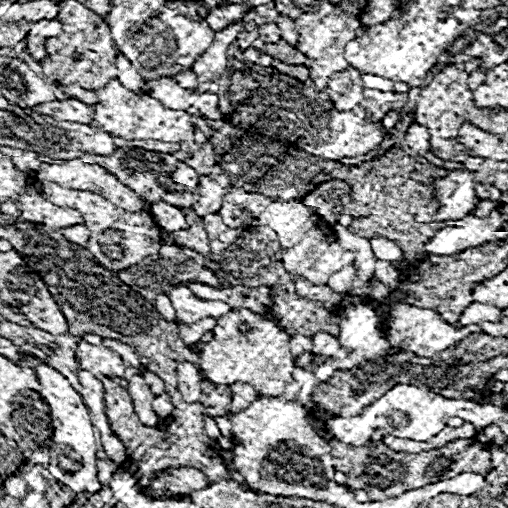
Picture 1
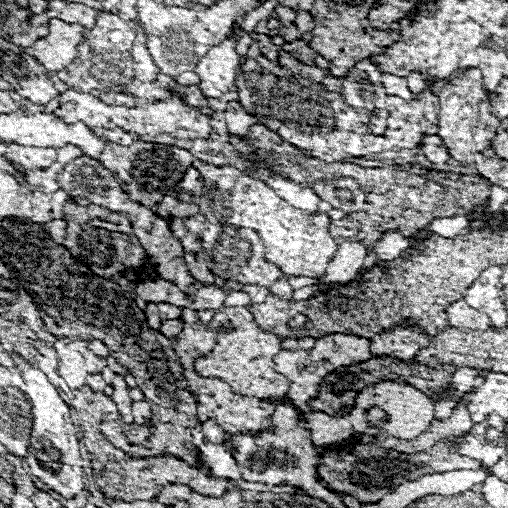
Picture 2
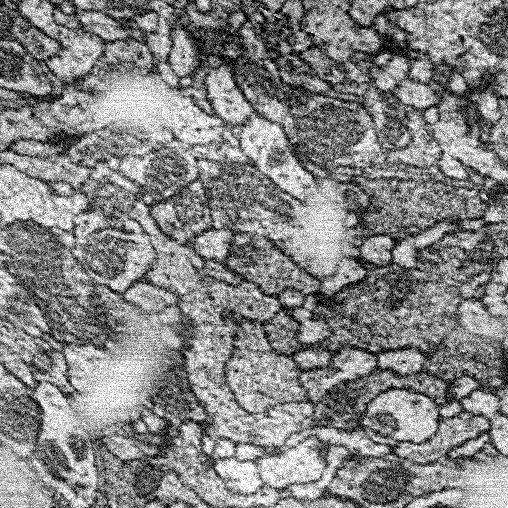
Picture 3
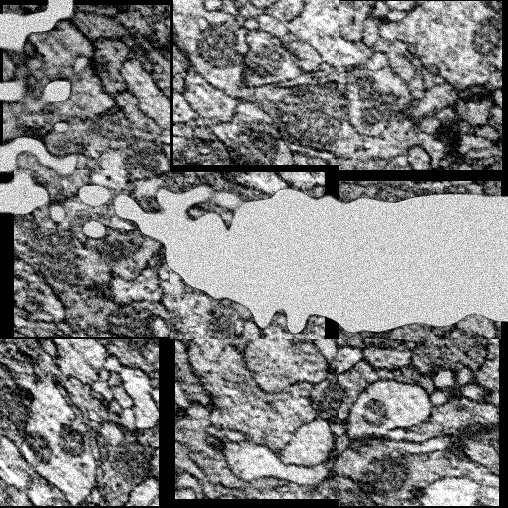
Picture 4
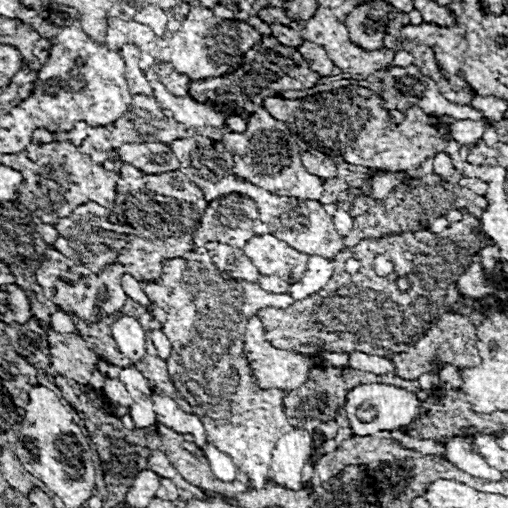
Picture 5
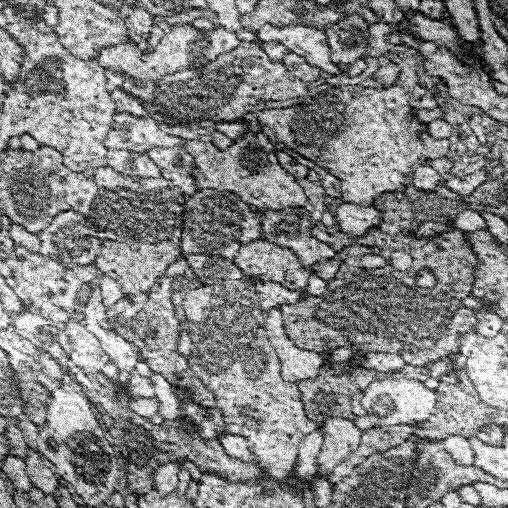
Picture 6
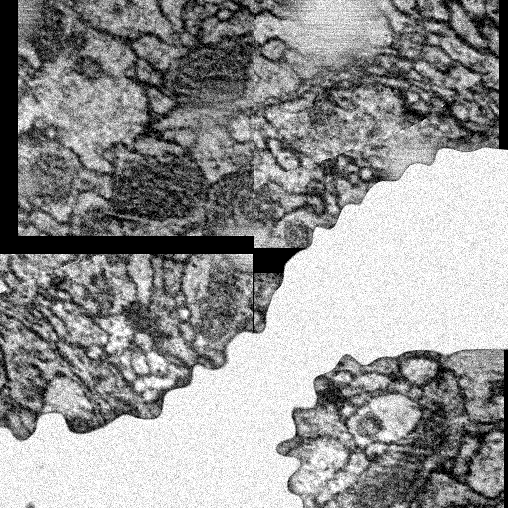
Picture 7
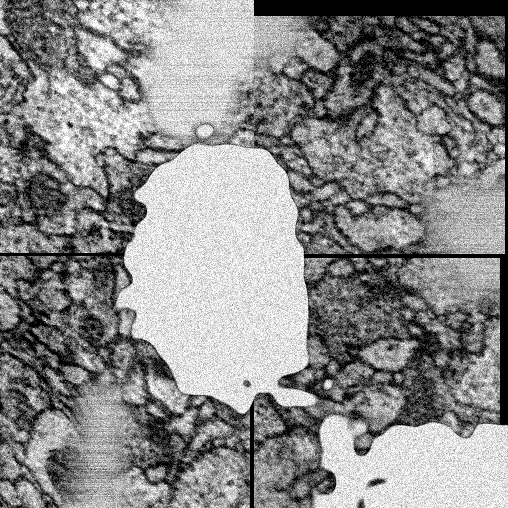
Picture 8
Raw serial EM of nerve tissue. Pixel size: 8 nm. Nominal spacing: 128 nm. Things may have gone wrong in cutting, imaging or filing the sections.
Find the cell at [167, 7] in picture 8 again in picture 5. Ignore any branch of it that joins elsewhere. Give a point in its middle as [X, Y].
[154, 16]

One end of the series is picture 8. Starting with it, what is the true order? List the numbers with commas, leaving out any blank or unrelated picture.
8, 7, 6, 5, 4, 3, 2, 1

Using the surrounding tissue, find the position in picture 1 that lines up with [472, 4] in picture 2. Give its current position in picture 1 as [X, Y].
[456, 3]

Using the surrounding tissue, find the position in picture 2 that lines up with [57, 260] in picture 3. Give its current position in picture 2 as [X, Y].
[45, 251]

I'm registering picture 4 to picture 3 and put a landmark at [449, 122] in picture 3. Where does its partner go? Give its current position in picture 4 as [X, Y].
[439, 130]

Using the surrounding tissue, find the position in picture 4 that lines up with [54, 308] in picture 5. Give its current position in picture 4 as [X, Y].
[83, 307]

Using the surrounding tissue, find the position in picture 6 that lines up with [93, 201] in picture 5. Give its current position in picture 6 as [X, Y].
[74, 207]

